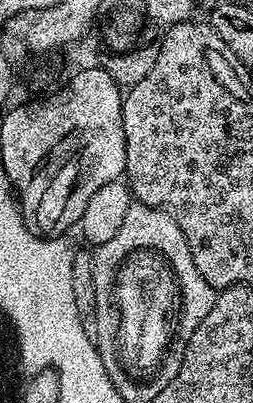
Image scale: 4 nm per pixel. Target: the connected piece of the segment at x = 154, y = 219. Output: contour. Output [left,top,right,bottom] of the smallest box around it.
[91,201,193,340]

